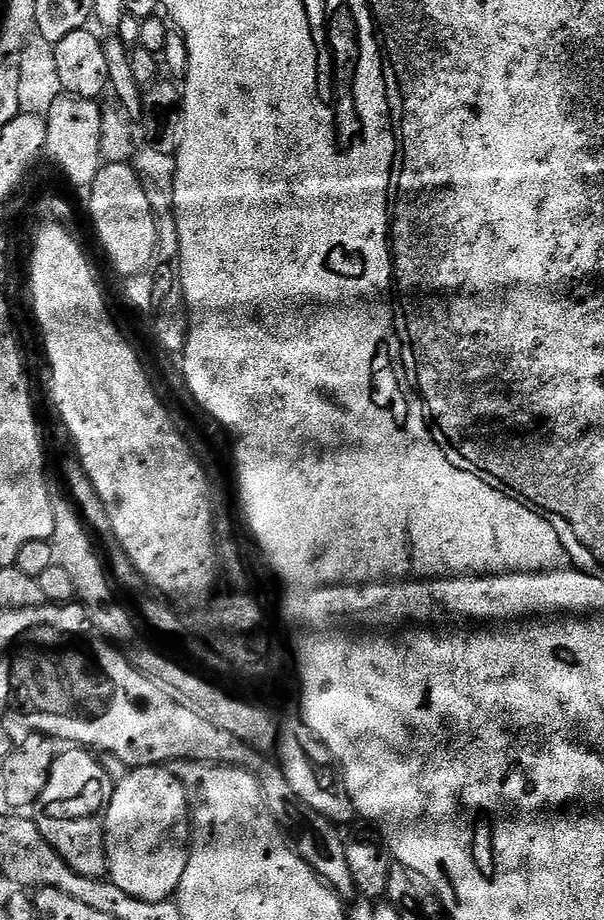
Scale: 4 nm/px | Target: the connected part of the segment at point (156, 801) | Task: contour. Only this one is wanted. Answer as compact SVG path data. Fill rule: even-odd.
M157 766L155 768L133 768L127 773L129 776L125 778L121 784L117 783L112 789L112 797L110 798L110 806L108 813L104 819L104 848L108 852L108 871L112 883L117 884L122 890L126 890L126 894L130 894L134 898L138 898L142 902L162 902L163 900L172 900L176 895L178 886L182 882L182 874L186 874L186 862L188 861L188 850L190 847L190 813L188 811L188 795L182 786L182 782L178 782L178 778L167 767Z

